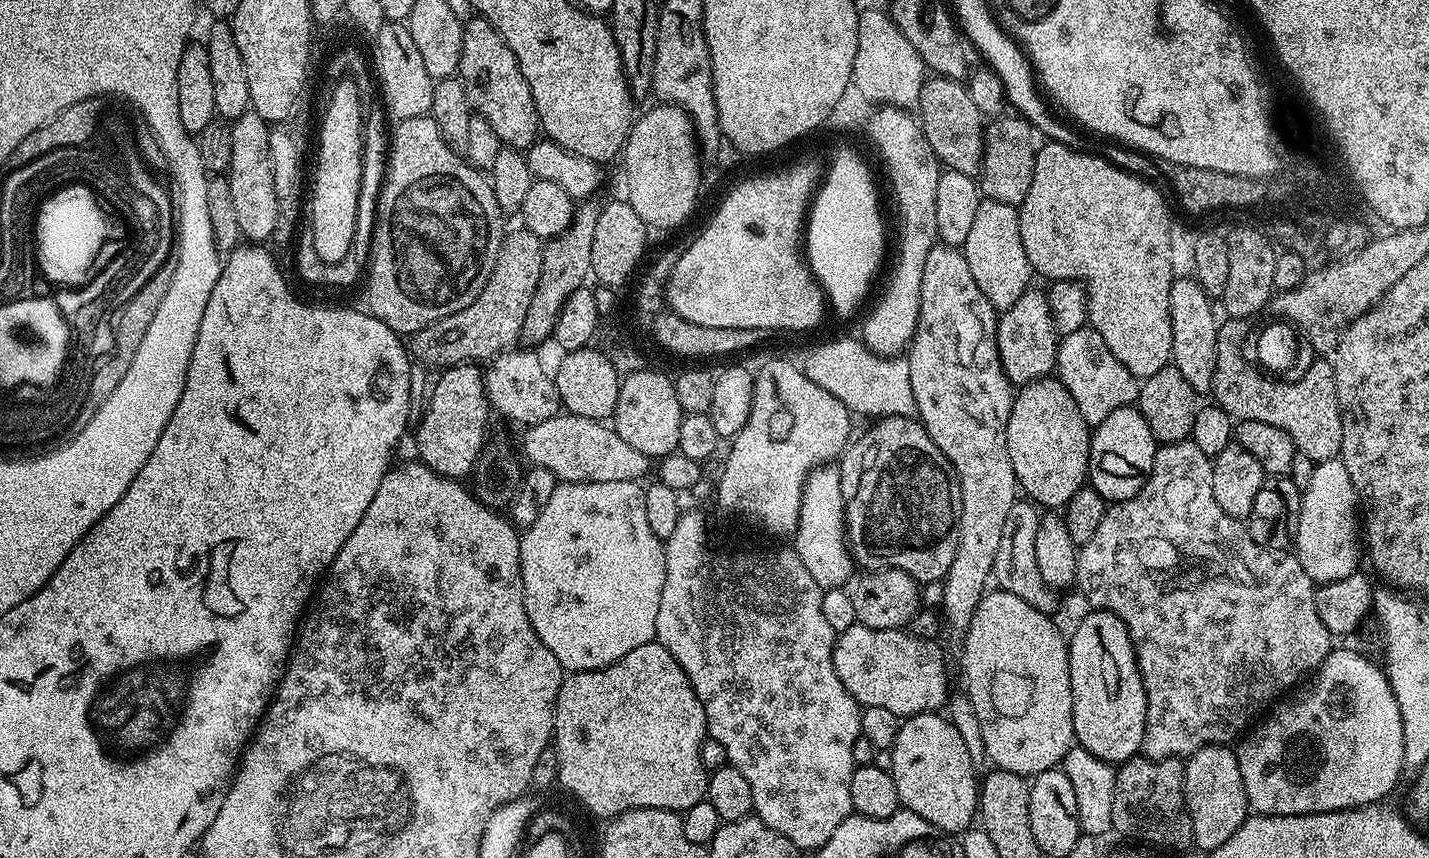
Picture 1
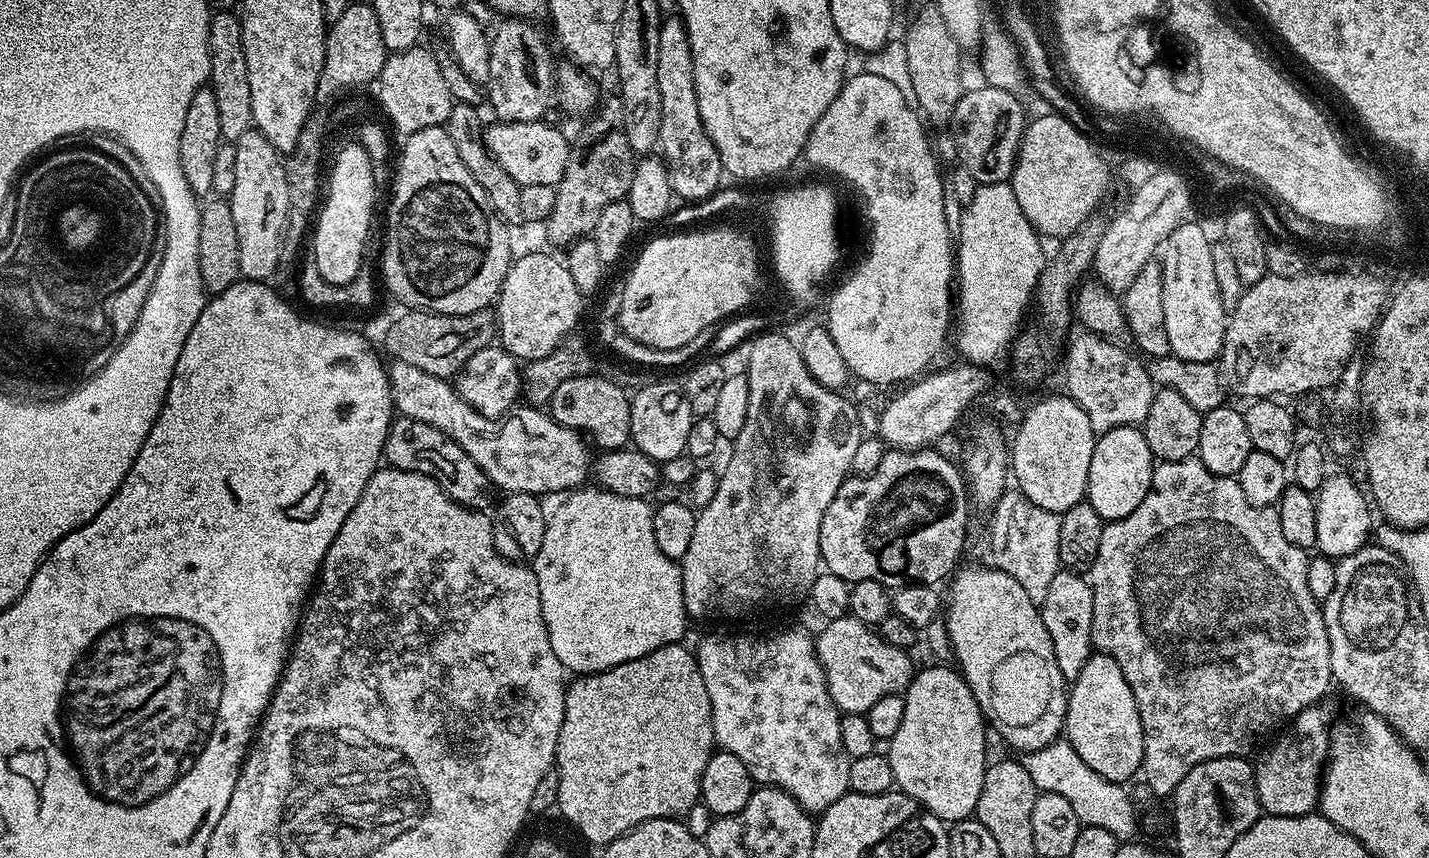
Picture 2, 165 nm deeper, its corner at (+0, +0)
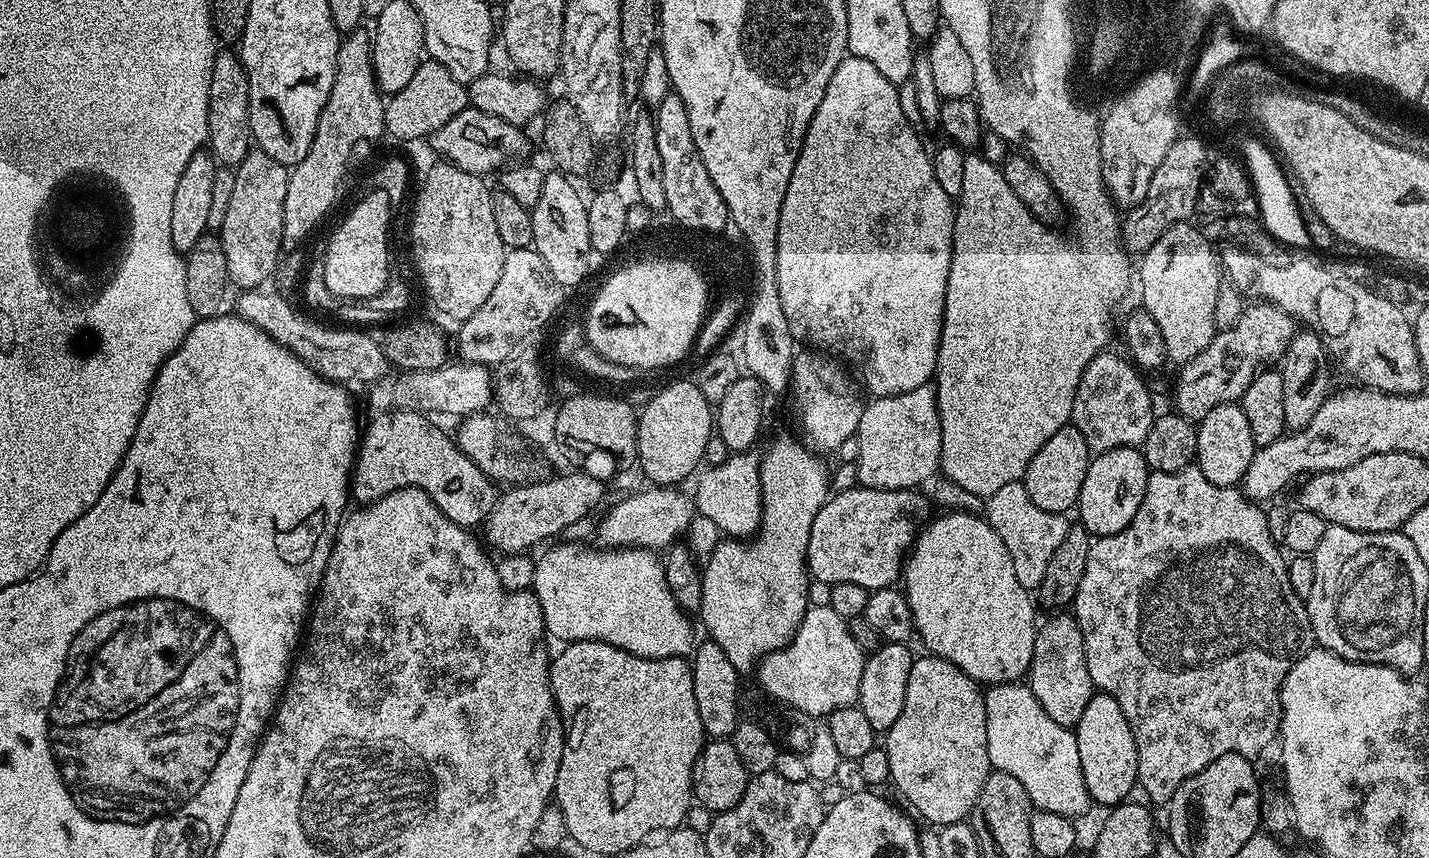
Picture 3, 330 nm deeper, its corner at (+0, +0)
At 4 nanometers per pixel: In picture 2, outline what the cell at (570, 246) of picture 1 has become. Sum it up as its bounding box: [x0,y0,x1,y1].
[546,94,637,246]

